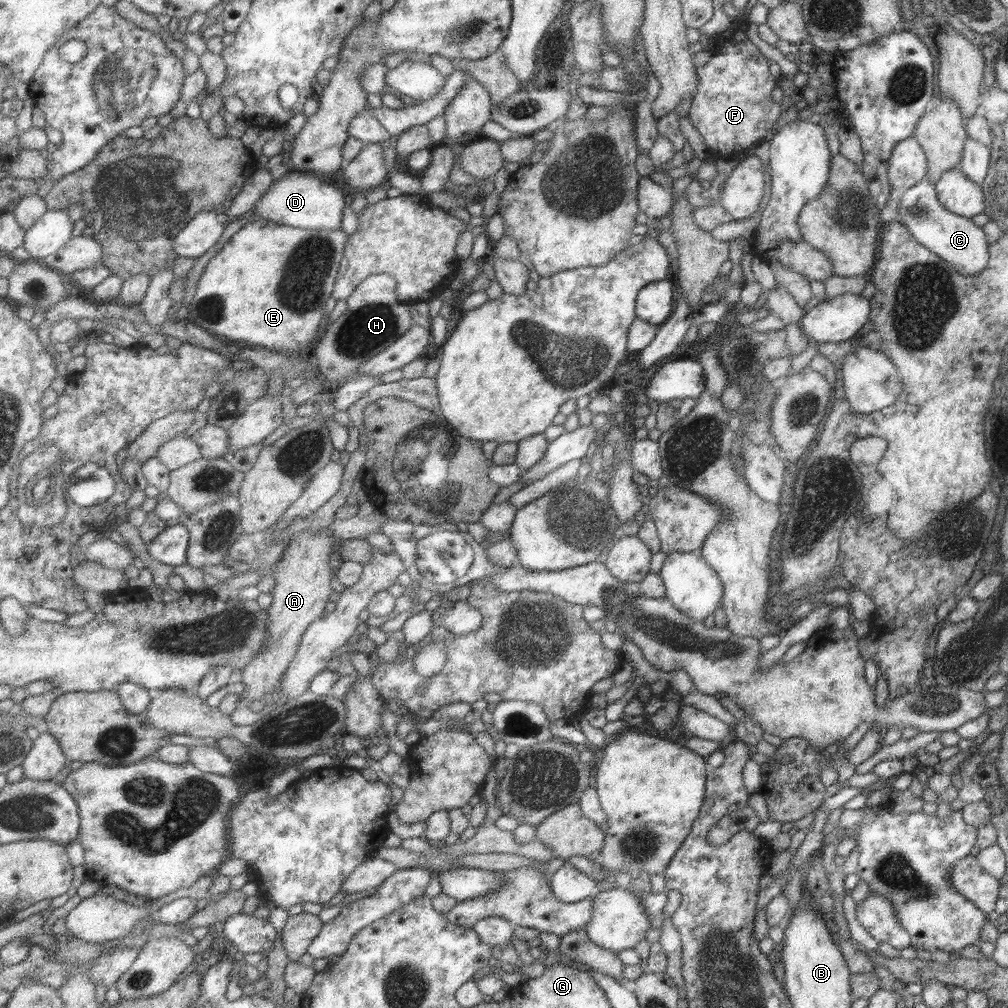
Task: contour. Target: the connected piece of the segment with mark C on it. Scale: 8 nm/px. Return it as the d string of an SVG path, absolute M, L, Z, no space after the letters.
M930 181L918 182L906 190L900 198L897 212L897 222L910 230L914 240L949 262L960 274L978 275L988 265L990 260L989 243L982 227L976 226L970 218L964 218L960 214L954 214L947 210L939 202L935 184Z

